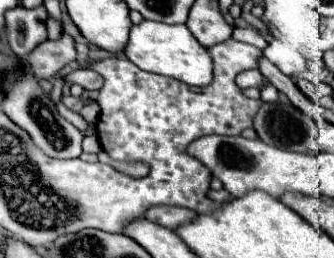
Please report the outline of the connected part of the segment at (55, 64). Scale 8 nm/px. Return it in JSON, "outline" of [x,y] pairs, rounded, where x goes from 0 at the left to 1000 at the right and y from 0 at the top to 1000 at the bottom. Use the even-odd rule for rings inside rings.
{"outline":[[[186,128],[186,143],[168,159],[150,159],[150,151],[126,159],[78,221],[78,236],[90,236],[102,283],[126,306],[150,306],[198,244],[216,244],[222,229],[228,229],[228,159],[198,128]]]}

